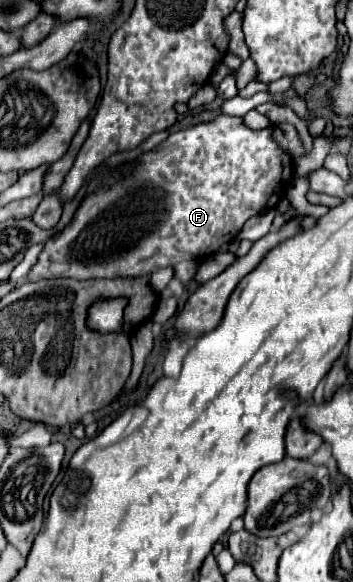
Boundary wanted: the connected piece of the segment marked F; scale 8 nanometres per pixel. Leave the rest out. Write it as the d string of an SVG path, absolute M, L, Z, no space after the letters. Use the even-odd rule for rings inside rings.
M217 115L215 119L211 121L205 121L205 123L199 123L199 125L193 125L193 127L187 127L187 129L181 129L181 131L175 131L171 133L157 149L155 149L155 157L153 157L153 151L149 153L143 153L139 159L137 159L137 171L133 169L131 175L123 177L117 185L109 187L109 189L99 189L91 195L87 195L71 225L67 225L61 233L55 235L55 239L49 239L39 255L39 261L37 265L31 269L29 273L29 281L37 281L39 277L77 277L77 279L97 279L97 277L115 277L115 275L123 275L123 277L139 277L139 275L145 275L153 269L153 265L159 265L159 267L167 267L171 265L175 269L175 277L181 281L181 283L187 283L195 271L197 271L197 261L219 251L223 245L231 243L239 231L243 229L245 221L253 215L259 215L259 213L265 213L265 211L271 211L287 193L287 189L291 187L293 183L293 161L291 161L291 155L273 139L273 129L271 127L265 127L261 131L255 131L255 129L249 129L243 121L243 117L231 117L231 115Z

